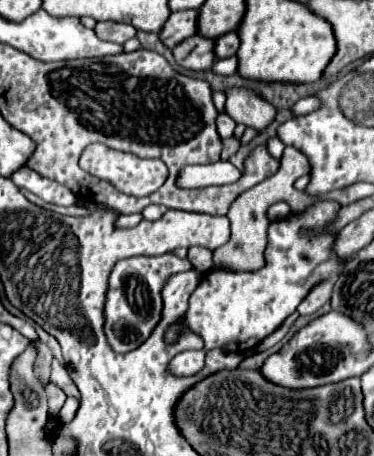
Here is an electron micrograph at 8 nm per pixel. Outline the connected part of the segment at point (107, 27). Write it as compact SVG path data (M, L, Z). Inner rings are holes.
M97 22L95 24L95 32L101 40L107 42L117 42L117 44L125 44L129 38L133 38L137 34L135 28L131 28L131 24L123 24L123 22Z

